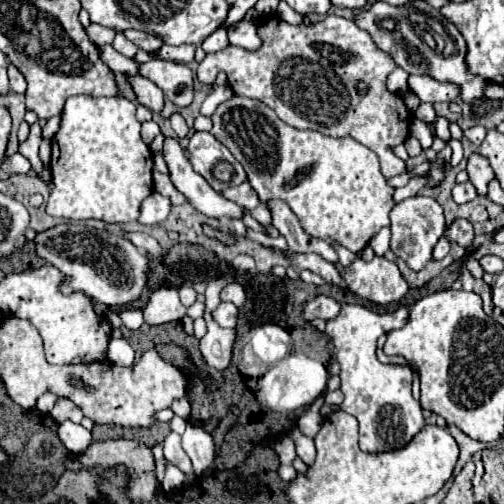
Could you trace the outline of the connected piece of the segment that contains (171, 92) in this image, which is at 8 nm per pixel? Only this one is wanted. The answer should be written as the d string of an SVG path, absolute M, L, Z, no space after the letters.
M151 58L139 64L139 74L153 80L175 106L189 106L193 100L193 72L189 66L179 62L167 62Z

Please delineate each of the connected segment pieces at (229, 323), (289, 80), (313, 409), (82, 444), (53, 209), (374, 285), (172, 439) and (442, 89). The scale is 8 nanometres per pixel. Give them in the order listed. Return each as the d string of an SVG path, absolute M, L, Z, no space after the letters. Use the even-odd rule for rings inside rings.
M221 302L219 308L213 312L213 318L219 322L219 326L233 328L237 324L237 308L231 302Z
M269 16L257 22L257 34L261 48L245 50L241 46L227 46L207 54L197 68L197 78L213 84L217 72L223 70L237 96L267 104L289 126L317 130L335 138L351 136L379 156L385 178L405 172L405 162L397 158L391 148L403 144L409 136L411 112L407 112L399 94L385 88L385 80L395 70L395 62L375 46L365 30L357 28L353 20L339 16L327 16L315 24L299 26ZM359 80L369 86L365 96L359 96L355 90Z
M323 398L315 400L315 402L299 416L299 420L297 420L299 430L301 430L305 436L309 436L309 438L313 438L313 436L319 432L321 424L323 424L323 416L321 416L321 412L319 412L321 406L323 406Z
M71 420L59 424L57 434L61 436L61 440L63 440L63 444L67 446L67 450L73 452L73 454L81 454L81 452L93 442L91 432L85 430L81 424L75 424L75 422L71 422Z
M69 96L61 112L59 132L51 140L51 196L47 202L47 214L69 220L97 218L103 222L135 222L139 218L141 202L153 192L153 154L141 140L141 122L135 118L135 102L127 98L91 98Z
M375 256L371 262L355 258L355 262L341 268L339 274L351 292L377 304L401 300L409 290L397 264L385 256Z
M171 432L167 438L165 438L165 442L163 442L163 452L165 452L165 458L171 462L171 464L175 464L177 468L181 468L183 472L185 472L185 476L187 476L187 482L191 482L191 460L189 460L189 456L187 456L187 452L183 450L183 446L181 446L181 436L179 434L175 434L175 432Z
M429 74L421 76L409 76L409 88L419 96L421 102L453 102L459 94L461 88L453 82L439 82Z

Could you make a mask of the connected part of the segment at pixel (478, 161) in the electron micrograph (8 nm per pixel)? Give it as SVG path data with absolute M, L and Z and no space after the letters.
M473 152L467 158L467 174L471 178L471 182L475 184L477 192L481 196L487 194L487 184L495 178L495 174L491 172L491 166L487 164L487 158L483 158L479 152Z

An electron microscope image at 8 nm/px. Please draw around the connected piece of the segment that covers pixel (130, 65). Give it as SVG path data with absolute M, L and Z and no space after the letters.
M101 46L101 48L99 48L99 56L101 56L101 60L103 60L113 72L137 74L137 64L135 64L131 58L119 54L113 46Z

